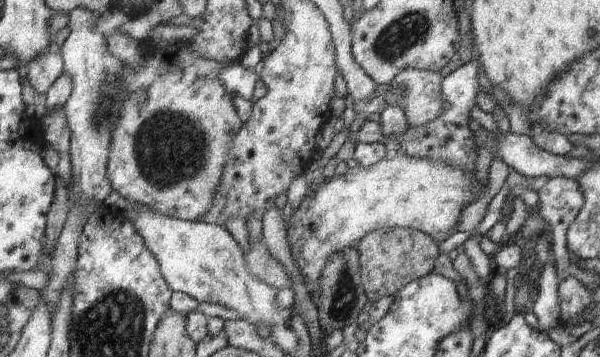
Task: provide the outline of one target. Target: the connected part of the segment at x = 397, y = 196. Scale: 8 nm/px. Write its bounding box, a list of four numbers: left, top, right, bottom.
[286,154,477,305]

